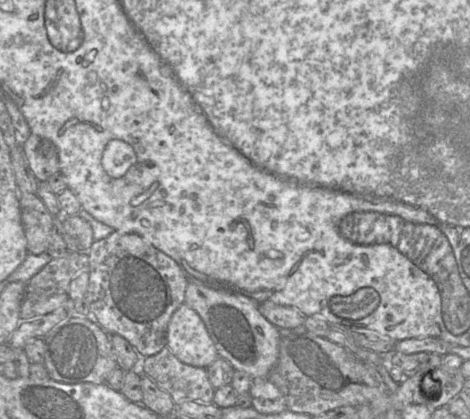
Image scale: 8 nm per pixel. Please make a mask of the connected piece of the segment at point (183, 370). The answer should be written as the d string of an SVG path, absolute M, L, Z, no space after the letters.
M167 345L157 354L142 357L138 369L168 392L175 403L213 403L215 388L208 379L206 369L183 363Z

